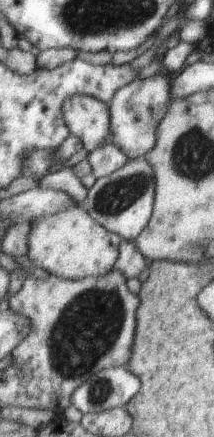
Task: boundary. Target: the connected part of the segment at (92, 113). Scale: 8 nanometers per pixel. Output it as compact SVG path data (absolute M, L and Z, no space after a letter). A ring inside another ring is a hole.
M89 95L69 97L61 107L69 133L79 137L86 152L101 147L110 134L109 106Z

